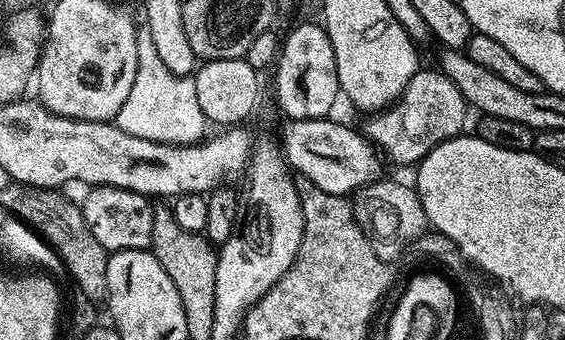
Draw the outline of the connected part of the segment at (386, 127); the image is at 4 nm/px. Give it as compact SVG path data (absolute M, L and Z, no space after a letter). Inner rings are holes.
M421 68L391 106L373 113L363 133L385 159L400 166L415 167L438 144L457 137L470 115L462 92L439 69ZM388 157L388 158L387 158Z

